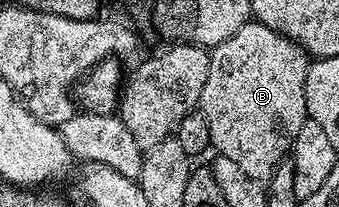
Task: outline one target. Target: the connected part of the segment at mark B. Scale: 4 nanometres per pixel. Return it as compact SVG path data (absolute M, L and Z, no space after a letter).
M257 21L242 23L220 46L210 51L208 81L204 81L200 110L208 121L210 146L217 154L236 161L244 169L247 180L266 181L279 163L291 154L296 133L307 121L306 78L311 56L286 35L268 29Z

